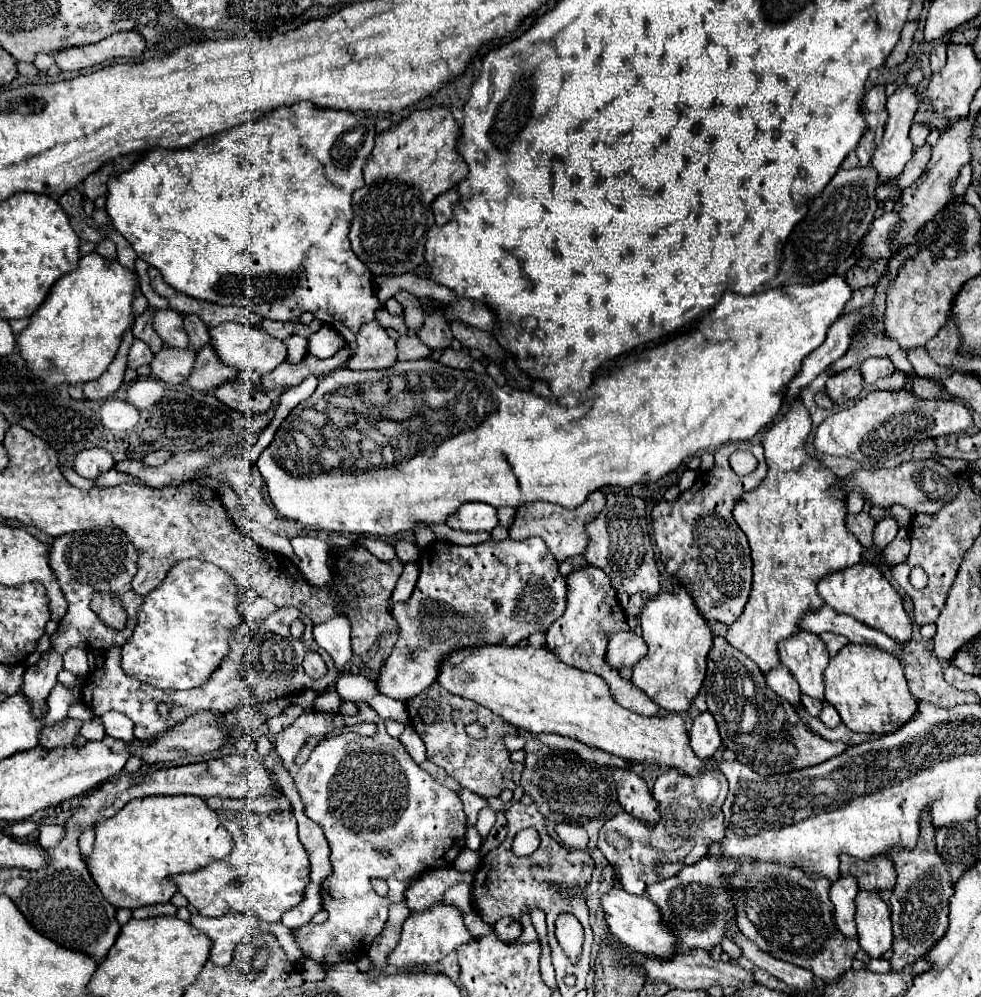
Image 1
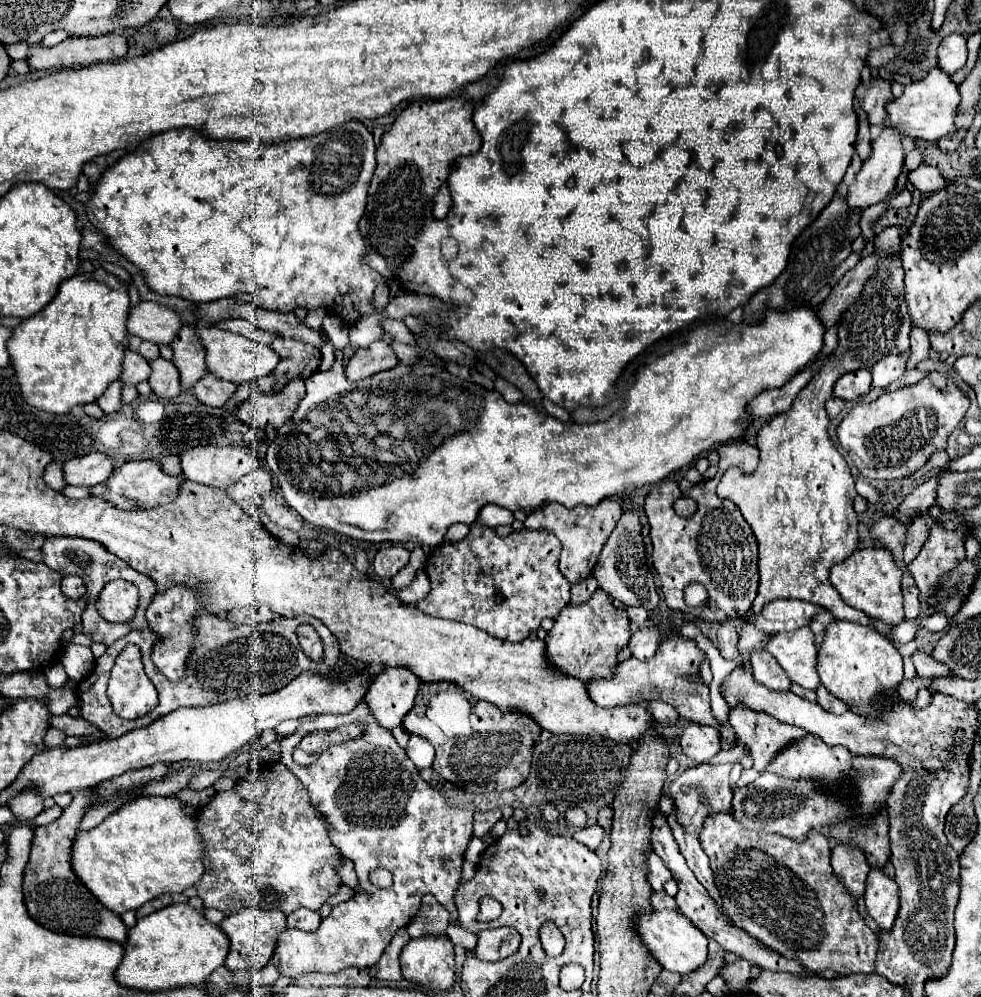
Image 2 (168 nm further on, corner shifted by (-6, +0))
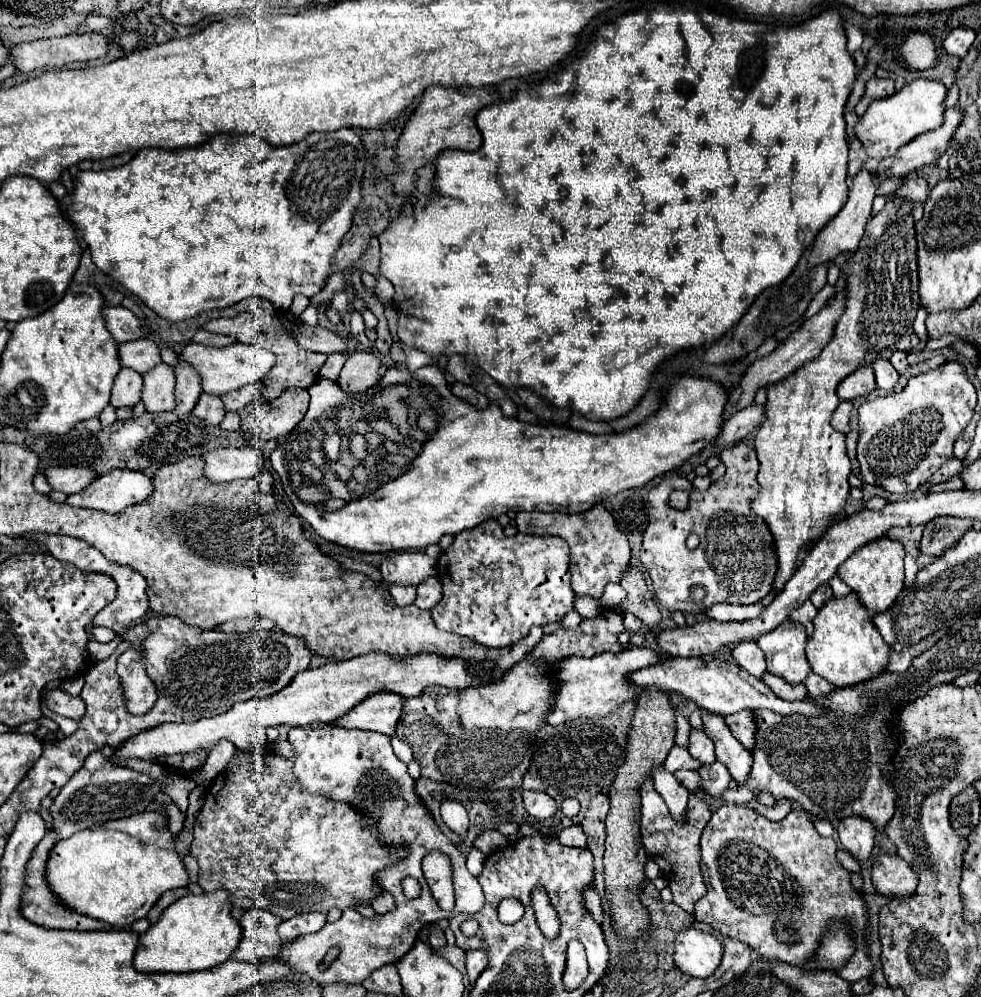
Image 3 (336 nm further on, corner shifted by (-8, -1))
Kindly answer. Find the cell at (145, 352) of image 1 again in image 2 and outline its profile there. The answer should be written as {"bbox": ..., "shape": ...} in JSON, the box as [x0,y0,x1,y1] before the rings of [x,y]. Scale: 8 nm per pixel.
{"bbox":[120,350,150,386],"shape":[[[126,350],[120,374],[122,386],[136,386],[138,382],[148,380],[148,374],[150,374],[150,364],[144,358],[140,358],[140,354]]]}

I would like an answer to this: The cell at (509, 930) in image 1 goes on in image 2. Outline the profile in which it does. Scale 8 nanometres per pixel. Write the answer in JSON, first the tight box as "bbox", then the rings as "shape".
{"bbox":[474,928,520,962],"shape":[[[494,928],[494,930],[482,930],[478,936],[478,944],[474,948],[474,956],[484,962],[496,962],[502,960],[518,950],[520,936],[514,928]]]}

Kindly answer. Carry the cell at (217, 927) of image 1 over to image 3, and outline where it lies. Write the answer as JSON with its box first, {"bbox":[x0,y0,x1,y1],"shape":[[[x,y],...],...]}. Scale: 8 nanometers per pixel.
{"bbox":[232,909,280,963],"shape":[[[250,909],[246,911],[239,919],[240,927],[242,927],[242,939],[238,949],[232,953],[234,961],[242,961],[242,963],[260,963],[260,961],[270,961],[276,957],[278,947],[280,947],[280,937],[278,937],[278,923],[280,919],[274,917],[268,911],[262,909]]]}

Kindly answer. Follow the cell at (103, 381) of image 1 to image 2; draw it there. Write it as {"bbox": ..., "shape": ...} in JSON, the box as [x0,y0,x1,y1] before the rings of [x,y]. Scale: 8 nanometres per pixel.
{"bbox":[98,380,122,414],"shape":[[[116,380],[116,382],[112,382],[108,386],[106,394],[100,396],[98,406],[102,408],[104,414],[114,414],[114,412],[118,412],[122,408],[122,404],[120,404],[120,392],[122,392],[122,386],[120,386],[120,380]]]}

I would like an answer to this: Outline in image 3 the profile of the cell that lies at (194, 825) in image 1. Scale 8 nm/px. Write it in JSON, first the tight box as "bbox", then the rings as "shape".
{"bbox":[46,811,190,927],"shape":[[[144,811],[124,819],[108,821],[104,825],[74,833],[70,839],[62,839],[50,853],[46,863],[46,879],[56,895],[74,911],[88,917],[110,923],[112,927],[130,927],[136,919],[146,917],[150,907],[164,891],[176,887],[188,887],[190,875],[176,851],[176,835],[168,827],[168,817],[158,811]]]}

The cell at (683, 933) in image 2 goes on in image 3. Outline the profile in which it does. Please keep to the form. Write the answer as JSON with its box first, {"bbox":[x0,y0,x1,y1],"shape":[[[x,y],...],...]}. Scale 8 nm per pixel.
{"bbox":[674,927,722,977],"shape":[[[686,927],[676,933],[674,965],[688,977],[710,977],[722,959],[722,945],[708,933],[696,927]]]}

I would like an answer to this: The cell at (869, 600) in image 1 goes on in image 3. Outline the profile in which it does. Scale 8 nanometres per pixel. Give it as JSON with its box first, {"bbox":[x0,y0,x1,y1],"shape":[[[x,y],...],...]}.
{"bbox":[838,537,904,615],"shape":[[[880,537],[872,543],[868,543],[866,547],[860,547],[856,553],[852,553],[840,567],[838,567],[838,577],[850,585],[860,603],[874,615],[874,613],[884,613],[888,611],[896,597],[900,595],[900,591],[904,589],[904,547],[900,541],[888,539],[888,537]]]}

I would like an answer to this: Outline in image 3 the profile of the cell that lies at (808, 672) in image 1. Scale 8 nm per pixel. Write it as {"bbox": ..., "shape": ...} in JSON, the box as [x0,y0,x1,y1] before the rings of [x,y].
{"bbox":[756,619,812,683],"shape":[[[786,619],[774,631],[764,633],[756,643],[764,651],[764,655],[766,655],[768,673],[786,679],[788,683],[804,683],[806,677],[812,673],[812,667],[810,667],[810,663],[806,659],[806,653],[804,653],[806,641],[808,641],[808,635],[806,635],[804,627],[798,625],[798,623],[794,623],[794,621],[790,621],[790,619]]]}

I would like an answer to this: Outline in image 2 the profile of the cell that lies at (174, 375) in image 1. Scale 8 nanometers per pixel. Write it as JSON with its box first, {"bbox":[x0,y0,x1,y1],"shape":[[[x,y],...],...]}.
{"bbox":[148,358,180,400],"shape":[[[156,358],[150,362],[152,366],[152,374],[148,378],[148,384],[152,388],[152,392],[162,398],[162,400],[170,400],[174,396],[178,396],[180,390],[180,376],[176,366],[170,360],[164,358]]]}

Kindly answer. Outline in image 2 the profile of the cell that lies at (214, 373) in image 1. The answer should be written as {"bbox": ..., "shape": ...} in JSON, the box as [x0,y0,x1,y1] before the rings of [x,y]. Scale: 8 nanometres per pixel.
{"bbox":[192,374,236,408],"shape":[[[206,374],[192,388],[192,394],[200,402],[204,402],[206,406],[212,406],[212,408],[222,408],[234,392],[236,392],[236,386],[232,386],[232,382],[216,382],[216,378],[212,378],[212,374]]]}

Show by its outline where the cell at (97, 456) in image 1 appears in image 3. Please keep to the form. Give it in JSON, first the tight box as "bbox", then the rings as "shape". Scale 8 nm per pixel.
{"bbox":[46,467,96,495],"shape":[[[50,467],[46,469],[46,479],[54,491],[64,491],[68,495],[78,493],[96,479],[90,467]]]}

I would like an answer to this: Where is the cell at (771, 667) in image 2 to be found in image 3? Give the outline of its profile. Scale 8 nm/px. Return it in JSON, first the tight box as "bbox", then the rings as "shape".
{"bbox":[732,641,766,679],"shape":[[[744,641],[744,643],[736,645],[732,651],[732,657],[736,659],[736,663],[742,669],[746,669],[756,679],[762,679],[762,673],[766,673],[764,653],[754,641]]]}

